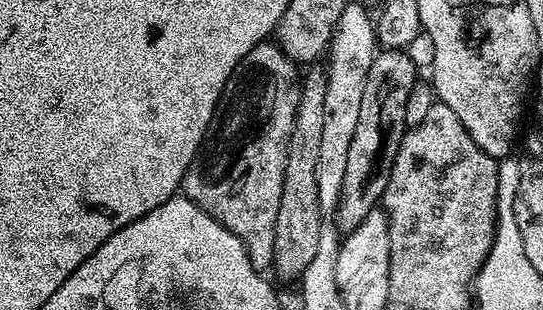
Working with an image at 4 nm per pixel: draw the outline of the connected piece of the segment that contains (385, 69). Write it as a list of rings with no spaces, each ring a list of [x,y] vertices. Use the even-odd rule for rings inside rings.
[[[389,48],[377,51],[370,70],[366,74],[366,86],[362,86],[362,110],[358,110],[358,126],[354,126],[354,134],[350,138],[350,155],[346,157],[346,178],[342,178],[340,201],[334,213],[335,227],[341,233],[353,232],[381,203],[384,191],[390,178],[390,170],[394,166],[394,158],[398,154],[398,146],[406,131],[406,98],[410,90],[418,82],[418,70],[414,62],[410,62],[407,51]]]

